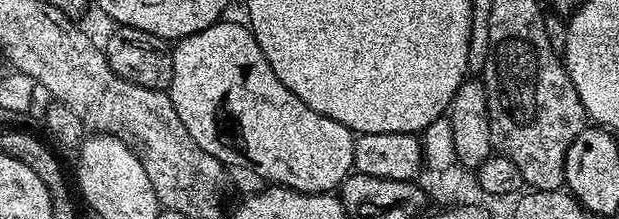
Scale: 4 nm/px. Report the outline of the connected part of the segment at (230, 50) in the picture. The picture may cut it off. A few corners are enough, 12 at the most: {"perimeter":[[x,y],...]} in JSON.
{"perimeter":[[250,26],[178,40],[169,94],[225,165],[339,189],[356,136],[281,85]]}

